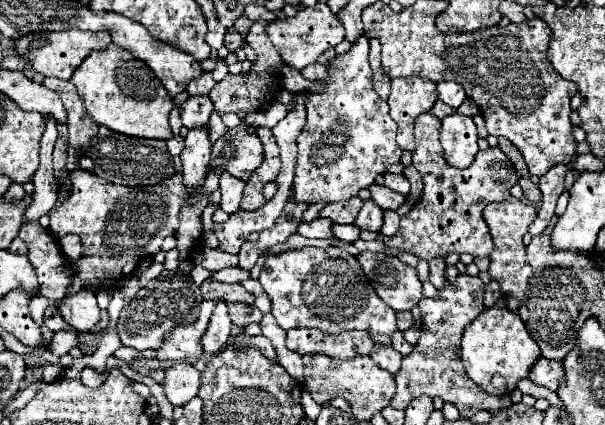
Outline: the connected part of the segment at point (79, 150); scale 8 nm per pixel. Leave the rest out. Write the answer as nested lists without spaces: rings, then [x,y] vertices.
[[[46,77],[44,87],[52,89],[60,95],[64,109],[68,113],[68,161],[66,161],[66,169],[68,169],[68,173],[72,173],[78,167],[80,157],[88,155],[90,139],[98,133],[98,125],[86,113],[82,99],[70,81]]]

